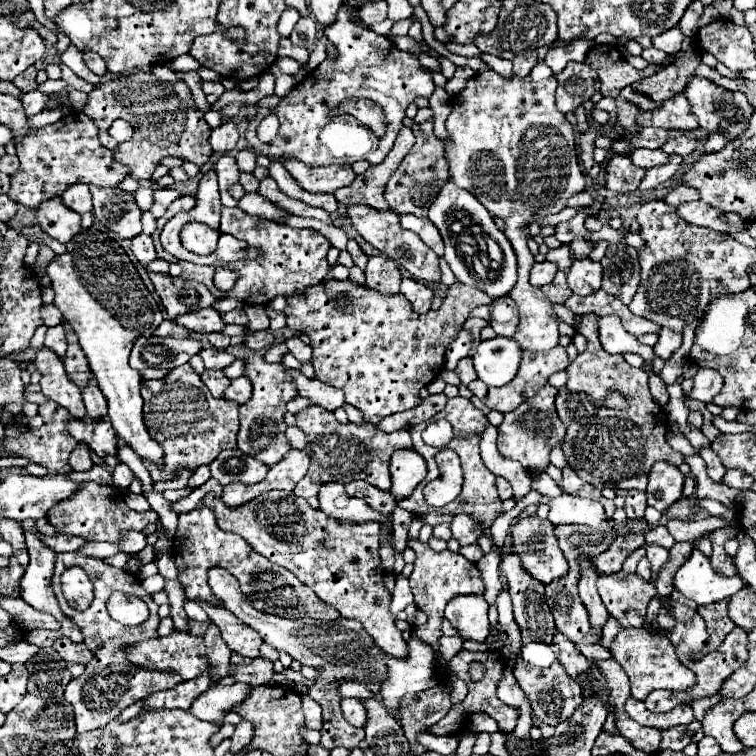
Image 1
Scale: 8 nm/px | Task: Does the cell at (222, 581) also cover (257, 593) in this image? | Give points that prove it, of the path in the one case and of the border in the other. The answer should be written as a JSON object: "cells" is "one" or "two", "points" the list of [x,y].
{"cells":"two","points":[[245,596],[248,602],[255,606],[256,610],[266,614],[273,614],[274,616],[287,619],[313,618],[332,621]]}

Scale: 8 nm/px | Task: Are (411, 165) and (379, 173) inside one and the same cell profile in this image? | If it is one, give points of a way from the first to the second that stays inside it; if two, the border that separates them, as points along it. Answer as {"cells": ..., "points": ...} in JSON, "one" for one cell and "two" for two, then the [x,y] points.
{"cells":"two","points":[[390,209],[390,205],[384,198],[386,184],[415,144],[415,136],[411,128]]}

